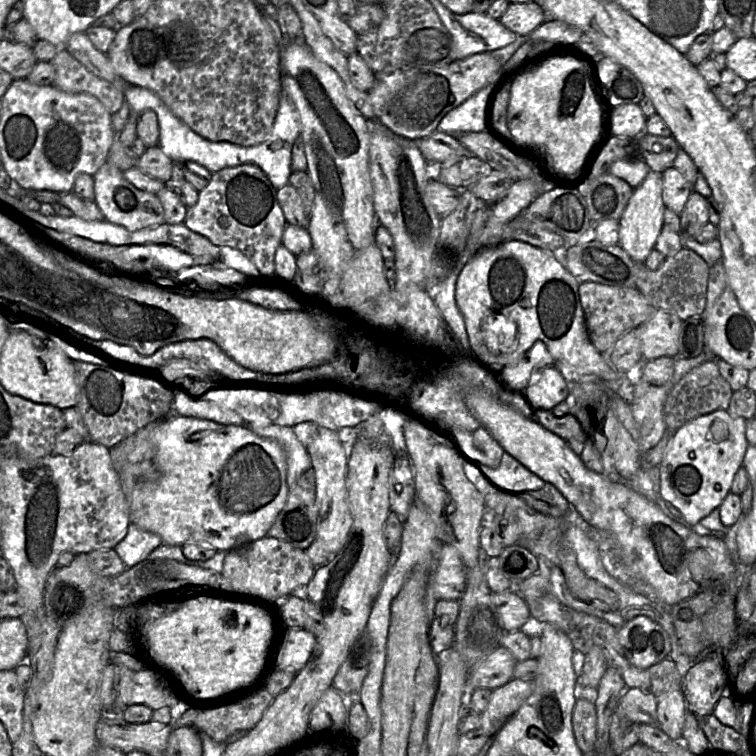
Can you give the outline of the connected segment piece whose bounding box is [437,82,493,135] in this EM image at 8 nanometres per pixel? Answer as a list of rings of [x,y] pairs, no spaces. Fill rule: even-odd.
[[[492,82],[488,83],[458,107],[448,112],[438,124],[437,130],[450,135],[484,132],[484,107],[493,88],[492,85]]]

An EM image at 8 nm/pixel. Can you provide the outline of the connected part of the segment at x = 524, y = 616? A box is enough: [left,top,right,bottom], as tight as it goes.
[491,590,531,632]

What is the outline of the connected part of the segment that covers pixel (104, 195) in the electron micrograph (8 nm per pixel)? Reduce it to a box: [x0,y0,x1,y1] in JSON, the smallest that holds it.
[93,162,164,231]

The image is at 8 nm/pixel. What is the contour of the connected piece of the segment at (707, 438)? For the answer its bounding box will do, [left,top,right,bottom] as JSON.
[660,409,748,527]

